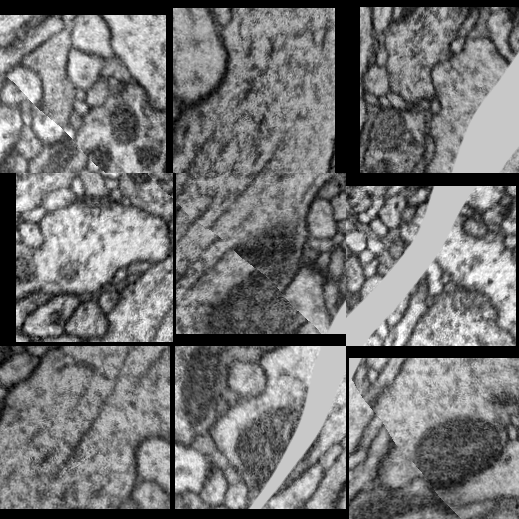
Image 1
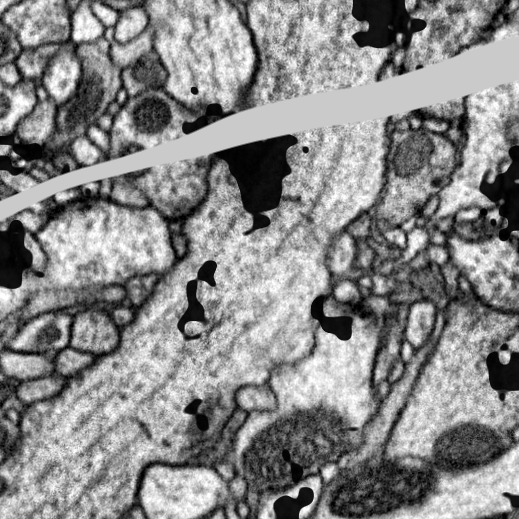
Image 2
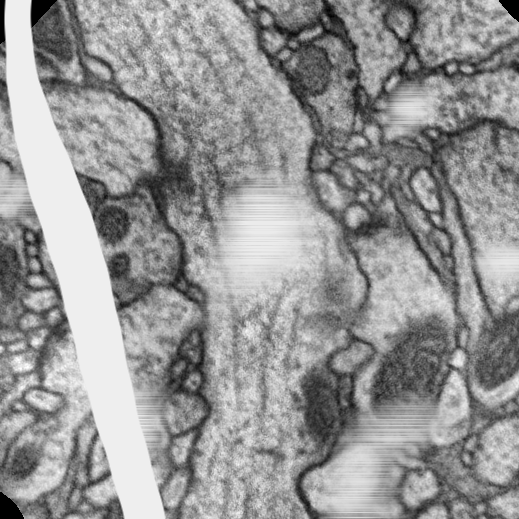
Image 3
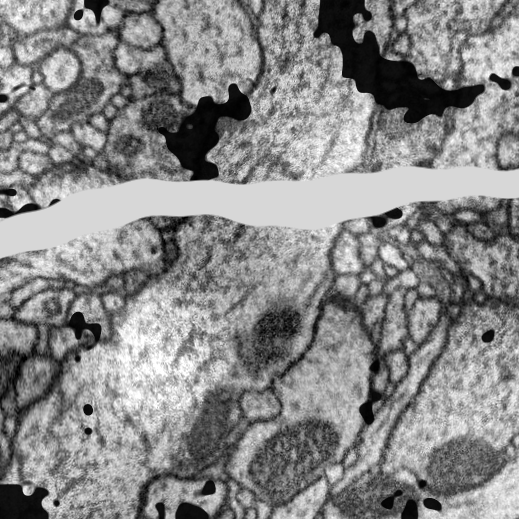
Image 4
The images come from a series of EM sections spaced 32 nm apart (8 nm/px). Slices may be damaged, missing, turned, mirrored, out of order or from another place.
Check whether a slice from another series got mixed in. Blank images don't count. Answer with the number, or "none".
none

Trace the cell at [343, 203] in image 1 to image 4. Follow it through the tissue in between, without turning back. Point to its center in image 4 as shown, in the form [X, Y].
[369, 243]

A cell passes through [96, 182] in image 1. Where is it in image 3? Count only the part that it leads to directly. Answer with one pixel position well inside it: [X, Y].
[27, 322]

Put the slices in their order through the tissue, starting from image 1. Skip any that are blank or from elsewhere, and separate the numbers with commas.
1, 4, 3, 2

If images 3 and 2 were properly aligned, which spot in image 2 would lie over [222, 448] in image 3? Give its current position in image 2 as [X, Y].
[103, 390]

